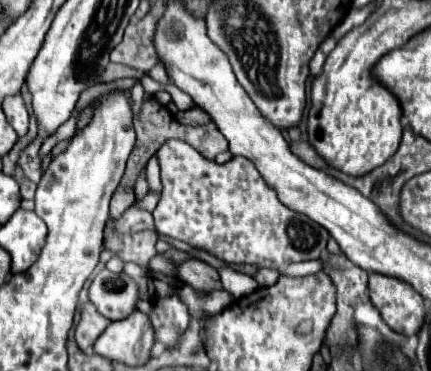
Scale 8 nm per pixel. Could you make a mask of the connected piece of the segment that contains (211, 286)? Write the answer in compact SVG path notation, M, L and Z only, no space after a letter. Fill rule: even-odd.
M196 258L178 264L178 278L184 284L188 284L196 290L204 290L204 292L212 292L212 290L222 288L218 270L202 260L196 260Z

